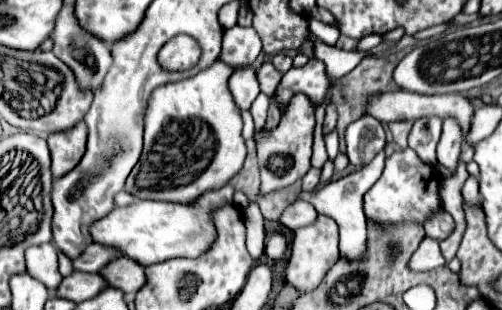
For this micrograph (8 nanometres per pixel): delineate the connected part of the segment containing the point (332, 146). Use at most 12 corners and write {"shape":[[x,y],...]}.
{"shape":[[330,132],[324,138],[328,160],[334,160],[338,154],[340,136]]}

